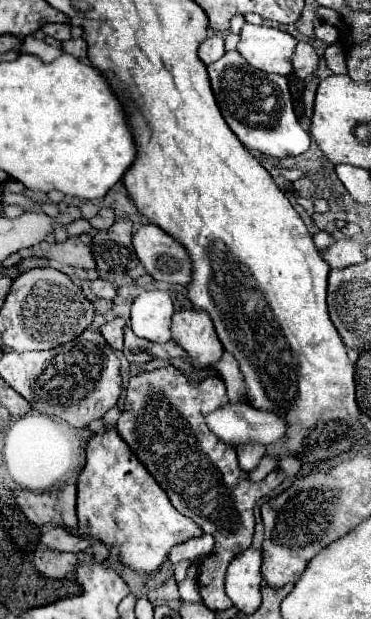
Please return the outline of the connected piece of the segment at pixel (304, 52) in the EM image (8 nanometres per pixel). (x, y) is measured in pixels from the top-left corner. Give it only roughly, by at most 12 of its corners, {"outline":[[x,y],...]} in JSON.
{"outline":[[299,42],[293,70],[299,78],[311,76],[319,56],[309,42]]}

